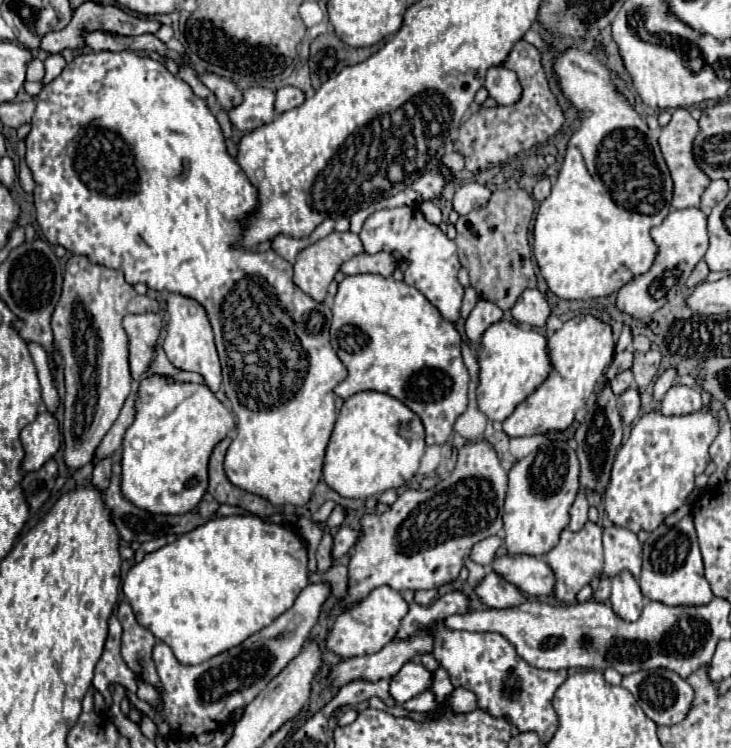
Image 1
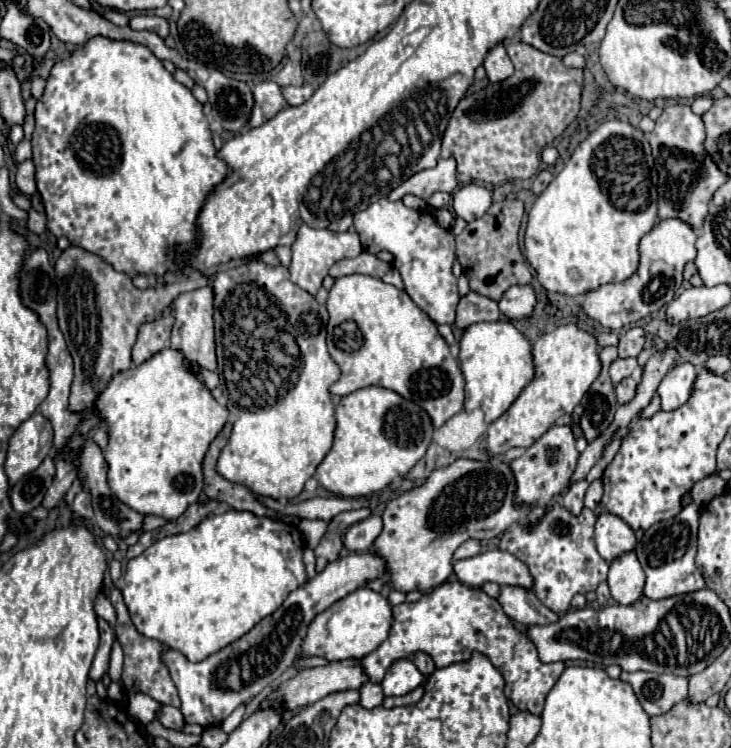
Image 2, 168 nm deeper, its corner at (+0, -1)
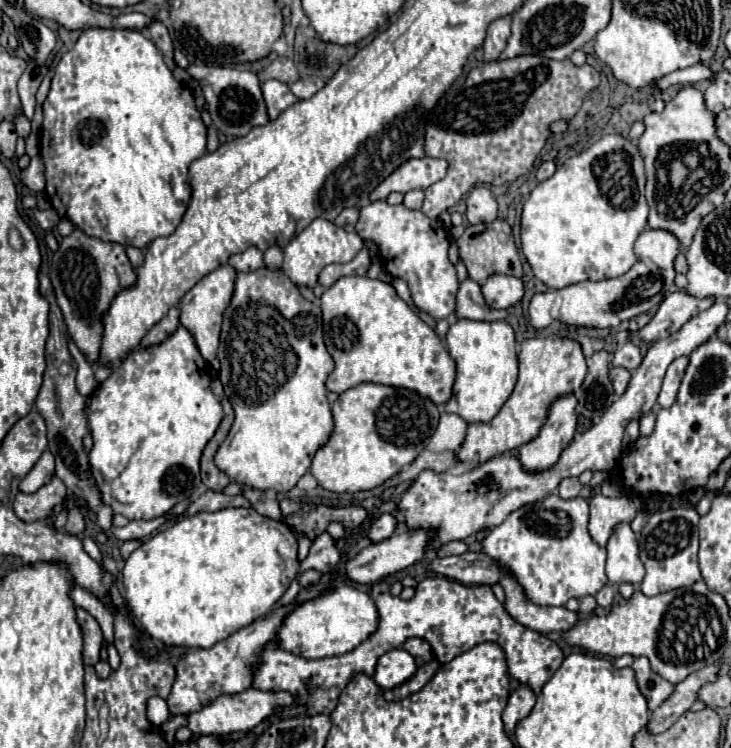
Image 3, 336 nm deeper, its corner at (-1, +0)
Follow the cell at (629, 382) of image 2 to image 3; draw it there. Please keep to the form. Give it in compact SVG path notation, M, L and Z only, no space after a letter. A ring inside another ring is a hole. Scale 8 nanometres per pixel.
M610 367L608 375L610 375L610 381L614 385L616 395L622 395L624 389L626 389L626 385L628 385L628 381L630 381L630 371L624 369L624 367Z

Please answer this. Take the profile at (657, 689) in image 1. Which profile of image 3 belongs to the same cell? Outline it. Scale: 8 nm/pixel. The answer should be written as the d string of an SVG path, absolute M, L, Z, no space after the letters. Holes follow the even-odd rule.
M636 657L632 663L632 669L636 671L636 681L638 687L642 691L642 695L646 697L648 709L656 709L660 703L664 703L670 693L674 691L674 685L666 679L662 679L658 673L654 673L650 669L650 661L646 657Z

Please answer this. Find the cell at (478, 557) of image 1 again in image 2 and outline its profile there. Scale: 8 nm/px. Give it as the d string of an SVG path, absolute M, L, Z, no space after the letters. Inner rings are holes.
M467 540L463 542L463 546L457 548L457 552L453 554L455 560L463 560L463 558L473 558L481 552L481 542L479 540Z

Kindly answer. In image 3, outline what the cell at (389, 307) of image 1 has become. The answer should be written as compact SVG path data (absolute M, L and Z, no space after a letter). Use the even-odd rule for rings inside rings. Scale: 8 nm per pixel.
M342 277L320 297L324 343L336 367L328 375L326 387L344 393L360 383L380 383L404 387L444 405L452 397L456 363L428 327L402 301L390 283L368 277Z

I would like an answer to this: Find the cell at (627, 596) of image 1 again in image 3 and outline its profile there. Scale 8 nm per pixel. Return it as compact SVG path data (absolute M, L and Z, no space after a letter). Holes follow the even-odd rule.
M630 523L616 525L612 537L606 545L608 559L606 559L606 575L610 583L634 583L638 585L644 577L644 565L638 557L638 541Z

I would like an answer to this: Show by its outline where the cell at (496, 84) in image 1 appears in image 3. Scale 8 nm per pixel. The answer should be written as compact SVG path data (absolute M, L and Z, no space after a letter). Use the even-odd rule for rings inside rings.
M510 15L498 17L488 25L486 31L486 41L484 41L484 59L486 61L496 61L502 49L506 47L506 41L510 37Z

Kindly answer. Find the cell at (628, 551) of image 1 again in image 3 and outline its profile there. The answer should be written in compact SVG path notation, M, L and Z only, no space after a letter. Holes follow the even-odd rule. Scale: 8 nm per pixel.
M594 493L588 499L590 505L590 521L588 531L598 545L606 545L612 529L626 521L630 523L636 513L642 509L642 499L638 495L622 495L622 497L604 497L602 493Z

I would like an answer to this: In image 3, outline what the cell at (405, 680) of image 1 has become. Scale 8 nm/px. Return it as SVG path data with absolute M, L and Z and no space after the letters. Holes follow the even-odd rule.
M392 649L378 659L376 671L374 671L374 681L382 689L392 689L392 687L398 687L404 681L408 681L412 677L412 673L416 673L414 657L404 649Z

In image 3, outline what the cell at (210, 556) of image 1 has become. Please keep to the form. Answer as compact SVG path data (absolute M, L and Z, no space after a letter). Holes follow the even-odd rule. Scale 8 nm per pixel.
M220 509L178 519L172 527L146 539L128 559L122 571L124 599L136 623L166 647L202 647L230 637L238 629L268 615L298 573L298 539L282 521L268 519L256 509Z

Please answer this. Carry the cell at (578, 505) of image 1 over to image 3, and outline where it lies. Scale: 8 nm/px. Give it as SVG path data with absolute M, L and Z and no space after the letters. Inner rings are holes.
M566 477L566 479L560 481L560 485L558 485L558 493L560 493L562 499L572 499L572 497L576 497L576 495L580 493L580 489L582 489L582 485L580 485L580 481L578 481L576 477Z

